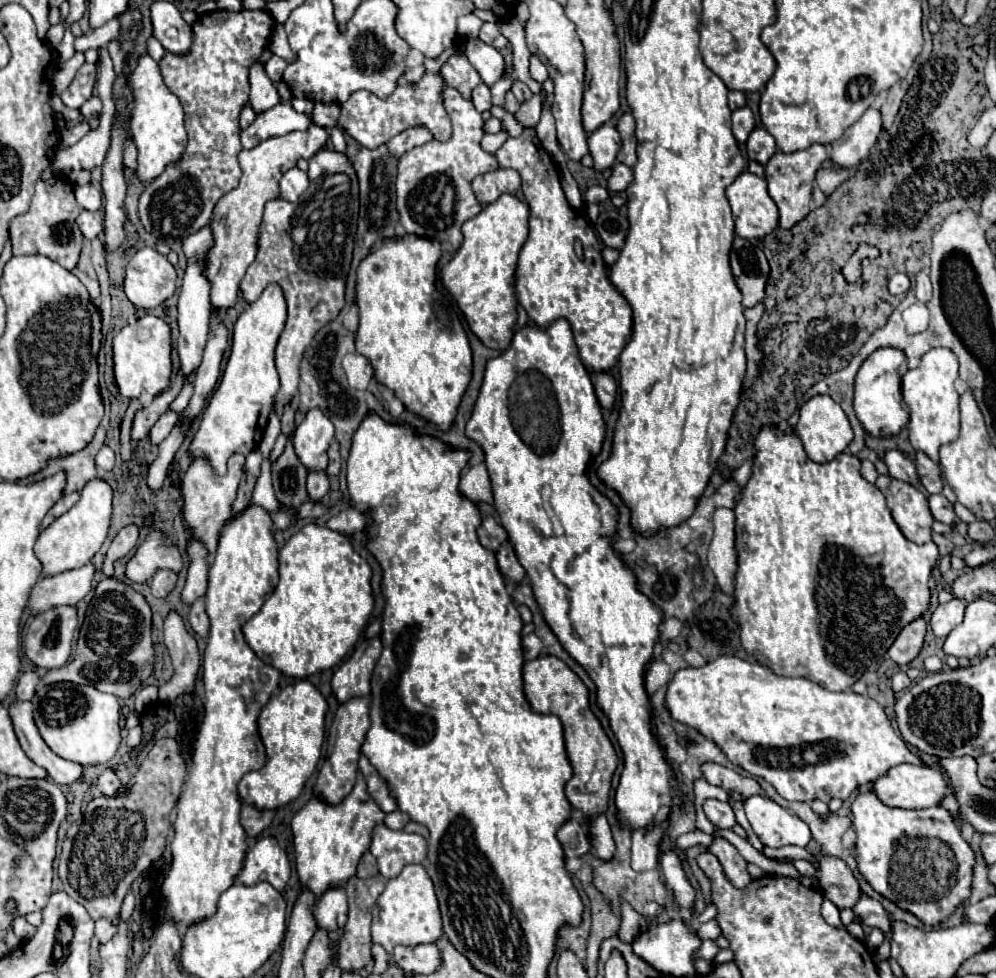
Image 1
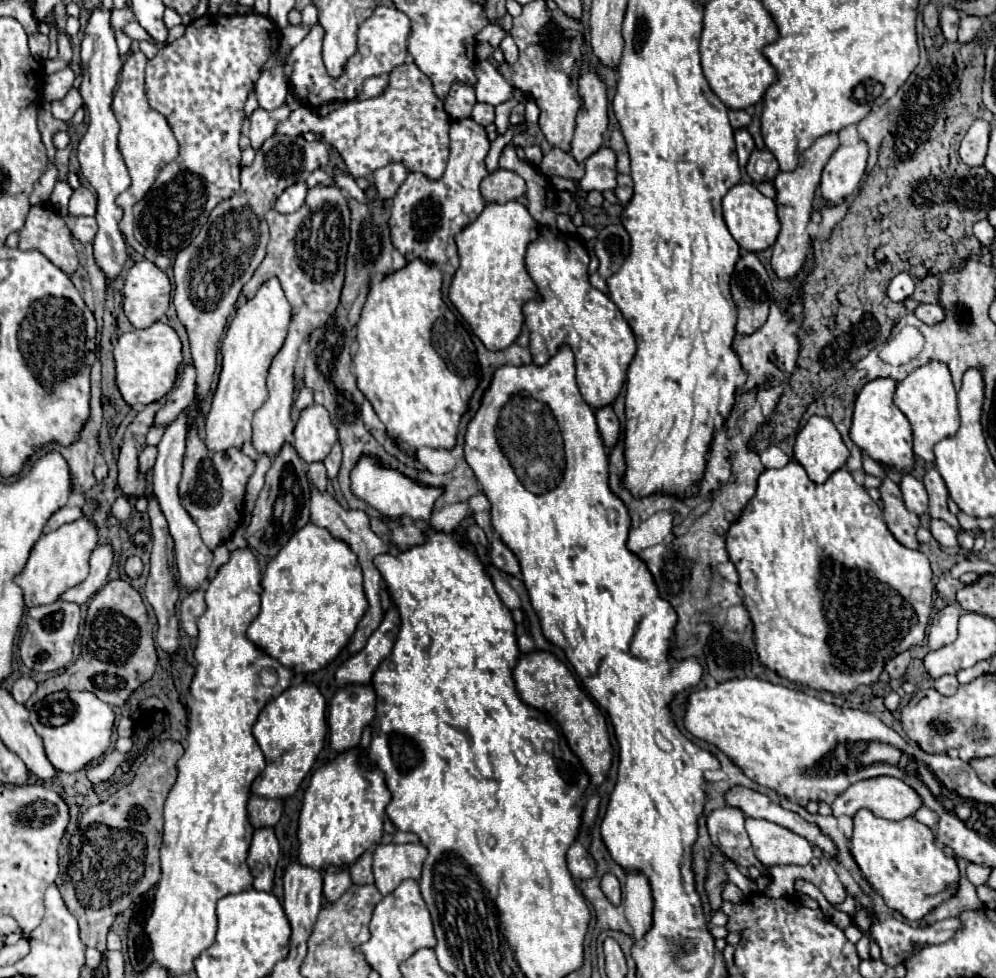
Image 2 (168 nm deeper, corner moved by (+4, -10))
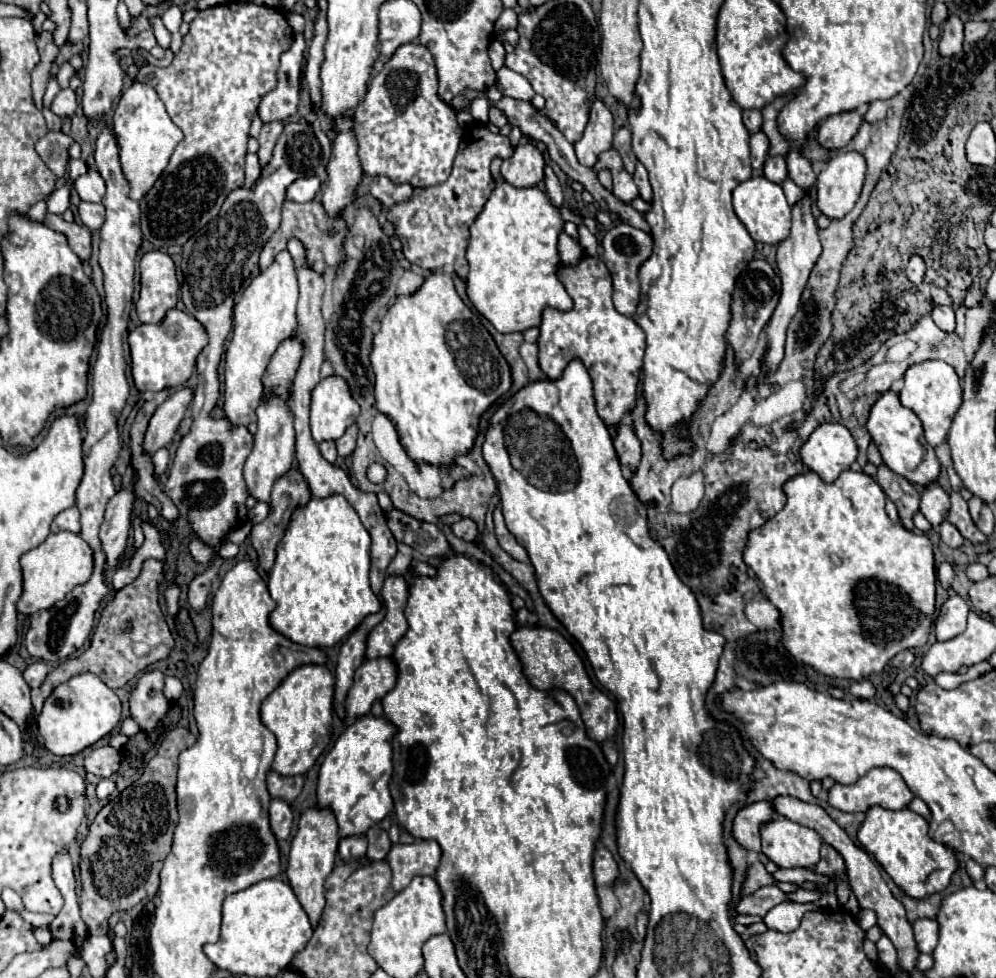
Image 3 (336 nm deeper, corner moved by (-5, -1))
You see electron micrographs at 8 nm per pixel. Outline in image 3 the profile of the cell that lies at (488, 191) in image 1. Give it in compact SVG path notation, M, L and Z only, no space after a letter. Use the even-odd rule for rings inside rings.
M523 144L515 148L515 154L503 160L501 178L515 188L535 186L543 180L545 160L541 152L533 144Z

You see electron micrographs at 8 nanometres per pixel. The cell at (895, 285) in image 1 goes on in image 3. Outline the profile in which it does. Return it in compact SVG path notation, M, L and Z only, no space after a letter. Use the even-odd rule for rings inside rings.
M913 256L907 264L907 278L913 282L913 284L921 284L923 282L923 276L925 276L925 264L923 264L923 258L919 256Z

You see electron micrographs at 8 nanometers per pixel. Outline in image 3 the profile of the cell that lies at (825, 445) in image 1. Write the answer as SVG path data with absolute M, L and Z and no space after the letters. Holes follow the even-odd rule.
M837 422L819 424L801 448L801 460L825 482L833 482L857 458L857 444Z

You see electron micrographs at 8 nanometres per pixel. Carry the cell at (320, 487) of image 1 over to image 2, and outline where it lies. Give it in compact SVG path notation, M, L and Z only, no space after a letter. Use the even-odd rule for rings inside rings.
M320 461L310 463L310 465L308 465L308 479L310 479L312 485L316 485L320 491L324 491L326 485L328 485L328 477L326 477L326 467L324 467L324 463L320 463Z

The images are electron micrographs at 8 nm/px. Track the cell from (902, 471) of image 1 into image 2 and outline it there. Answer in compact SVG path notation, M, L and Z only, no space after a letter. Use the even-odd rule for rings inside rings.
M906 473L906 475L902 475L900 489L902 489L902 495L904 495L904 505L912 513L922 517L928 511L928 493L926 493L922 481L918 481L914 475Z

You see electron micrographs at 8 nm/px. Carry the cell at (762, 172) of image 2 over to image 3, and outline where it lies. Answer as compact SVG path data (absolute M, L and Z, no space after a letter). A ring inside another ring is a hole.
M767 156L765 166L763 166L763 174L765 178L769 178L771 182L781 182L787 178L787 164L783 156Z

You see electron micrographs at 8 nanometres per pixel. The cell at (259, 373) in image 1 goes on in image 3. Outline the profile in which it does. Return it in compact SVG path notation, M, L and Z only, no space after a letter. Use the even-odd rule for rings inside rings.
M287 250L275 256L275 262L259 276L251 280L245 288L241 300L235 304L235 328L233 338L225 352L225 402L223 412L225 418L233 426L249 426L257 420L255 410L263 396L263 376L267 372L269 360L273 358L277 346L291 338L297 320L295 320L295 306L299 298L295 264Z

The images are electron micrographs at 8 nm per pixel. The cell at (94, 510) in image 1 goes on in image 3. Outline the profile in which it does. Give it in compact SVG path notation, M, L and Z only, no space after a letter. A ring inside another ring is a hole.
M73 532L49 534L47 540L21 556L23 568L23 594L17 602L17 610L23 614L33 614L37 610L51 608L57 600L65 598L75 586L85 584L93 574L93 548Z

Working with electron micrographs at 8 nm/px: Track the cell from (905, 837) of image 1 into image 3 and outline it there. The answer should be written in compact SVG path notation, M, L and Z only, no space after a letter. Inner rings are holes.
M873 806L865 812L865 820L859 828L861 846L881 864L881 868L893 878L893 882L915 900L923 900L935 892L943 892L951 876L957 872L959 862L953 848L935 842L929 834L929 822L913 810L885 810Z

